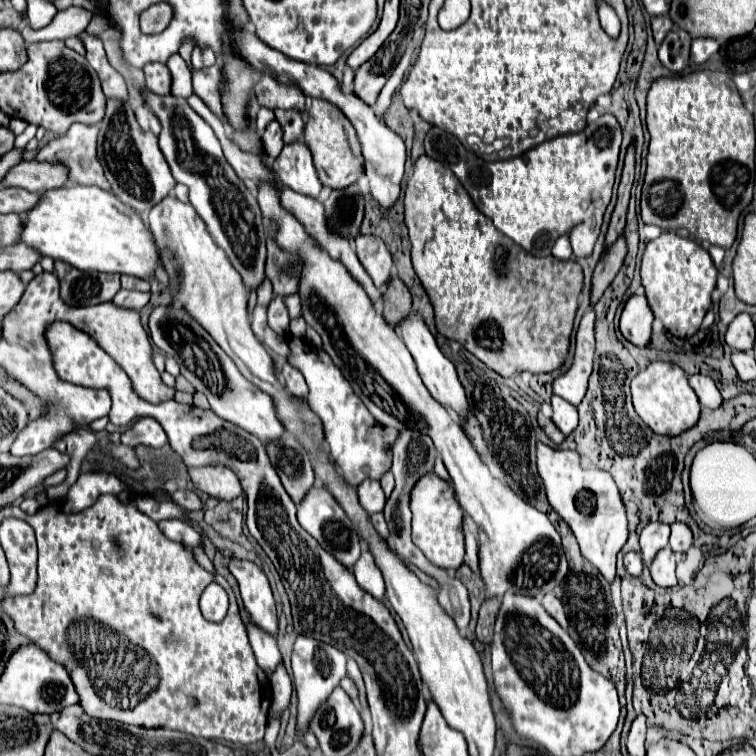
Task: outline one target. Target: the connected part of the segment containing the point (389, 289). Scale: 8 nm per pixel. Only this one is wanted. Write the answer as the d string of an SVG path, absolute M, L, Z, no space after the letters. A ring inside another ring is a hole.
M394 274L392 282L388 282L388 286L384 288L382 294L382 314L384 318L396 326L396 322L408 314L412 308L412 298L410 298L410 290L408 286Z

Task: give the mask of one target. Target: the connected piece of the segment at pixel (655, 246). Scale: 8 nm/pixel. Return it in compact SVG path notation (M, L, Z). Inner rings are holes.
M664 232L646 244L640 274L650 310L662 320L664 328L678 338L694 336L712 304L710 296L718 274L708 250L688 238L676 236L674 232Z

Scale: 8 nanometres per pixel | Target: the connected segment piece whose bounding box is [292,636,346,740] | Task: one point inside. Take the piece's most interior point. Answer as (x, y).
(317, 667)

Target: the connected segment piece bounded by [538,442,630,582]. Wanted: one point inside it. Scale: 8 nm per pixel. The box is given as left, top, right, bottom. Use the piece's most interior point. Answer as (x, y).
(587, 499)

